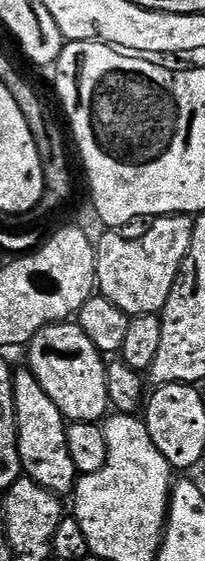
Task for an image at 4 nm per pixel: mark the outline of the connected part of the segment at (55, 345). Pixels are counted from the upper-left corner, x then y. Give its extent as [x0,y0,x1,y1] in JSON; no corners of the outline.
[26,322,110,424]

